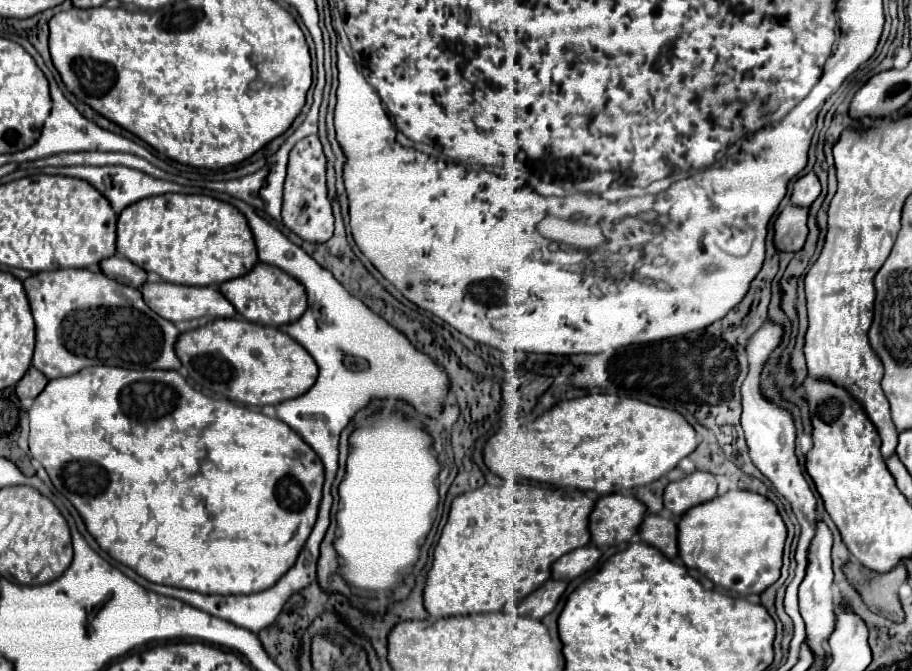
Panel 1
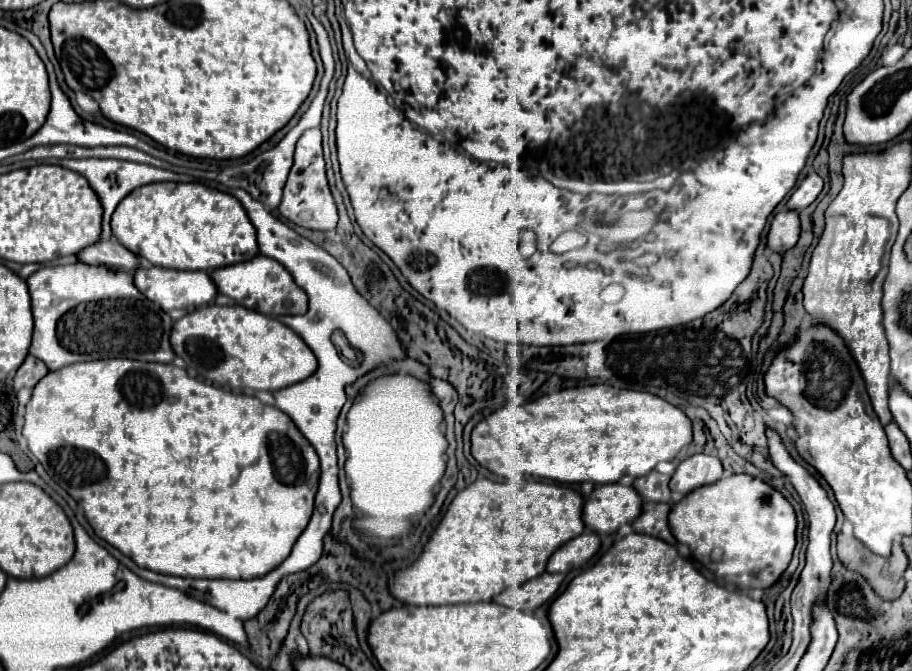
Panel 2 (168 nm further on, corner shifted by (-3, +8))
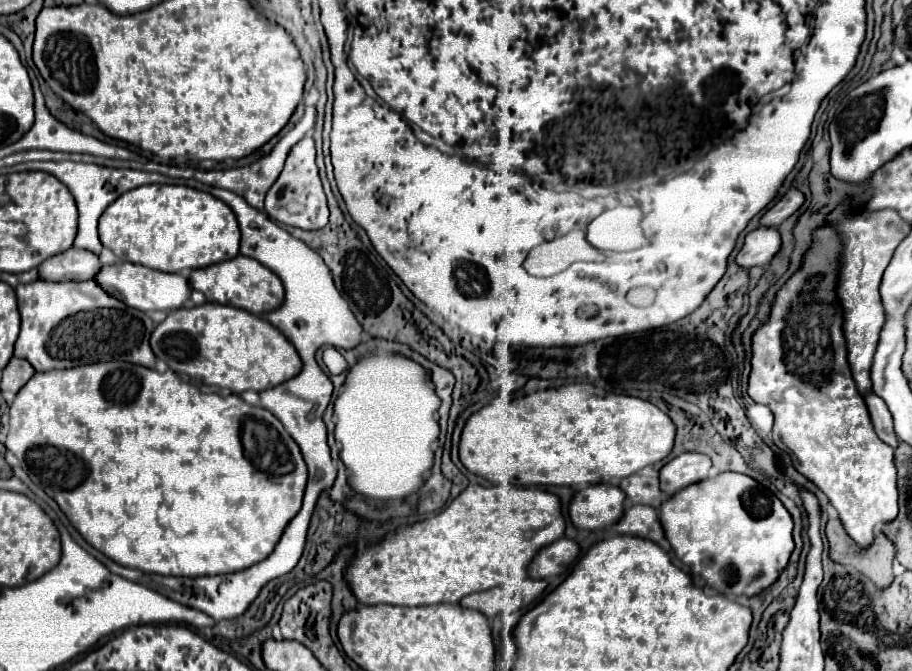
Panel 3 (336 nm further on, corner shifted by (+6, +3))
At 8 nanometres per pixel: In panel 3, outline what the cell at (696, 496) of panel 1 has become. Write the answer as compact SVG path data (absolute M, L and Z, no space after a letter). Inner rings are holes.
M683 453L661 469L661 491L675 495L687 485L699 483L709 475L711 459L701 453Z

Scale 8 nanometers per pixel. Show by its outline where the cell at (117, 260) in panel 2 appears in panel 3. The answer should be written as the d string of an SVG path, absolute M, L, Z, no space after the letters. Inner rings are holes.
M71 247L51 259L47 259L41 267L41 279L53 281L85 281L93 279L101 271L101 259L95 253L85 249Z

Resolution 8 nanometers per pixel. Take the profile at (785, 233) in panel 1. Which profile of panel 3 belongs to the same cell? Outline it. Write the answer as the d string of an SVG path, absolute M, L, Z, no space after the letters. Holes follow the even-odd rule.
M757 227L745 237L743 249L737 255L737 263L745 269L755 265L765 267L781 249L781 233L777 227Z

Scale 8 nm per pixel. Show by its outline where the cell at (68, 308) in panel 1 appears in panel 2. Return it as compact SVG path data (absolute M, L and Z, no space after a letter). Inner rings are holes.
M68 264L54 268L40 268L28 280L28 290L32 298L34 314L34 336L30 354L40 358L50 370L74 362L102 360L102 358L132 358L142 362L172 362L174 352L170 348L170 316L158 306L152 304L144 294L140 294L132 282L132 274L104 268L104 266L86 266L86 264Z

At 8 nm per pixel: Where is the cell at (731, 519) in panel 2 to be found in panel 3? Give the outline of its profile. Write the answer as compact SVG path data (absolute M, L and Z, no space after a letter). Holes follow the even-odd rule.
M721 473L681 489L661 505L659 517L683 565L723 595L759 595L787 567L795 547L789 511L769 489L741 473Z

